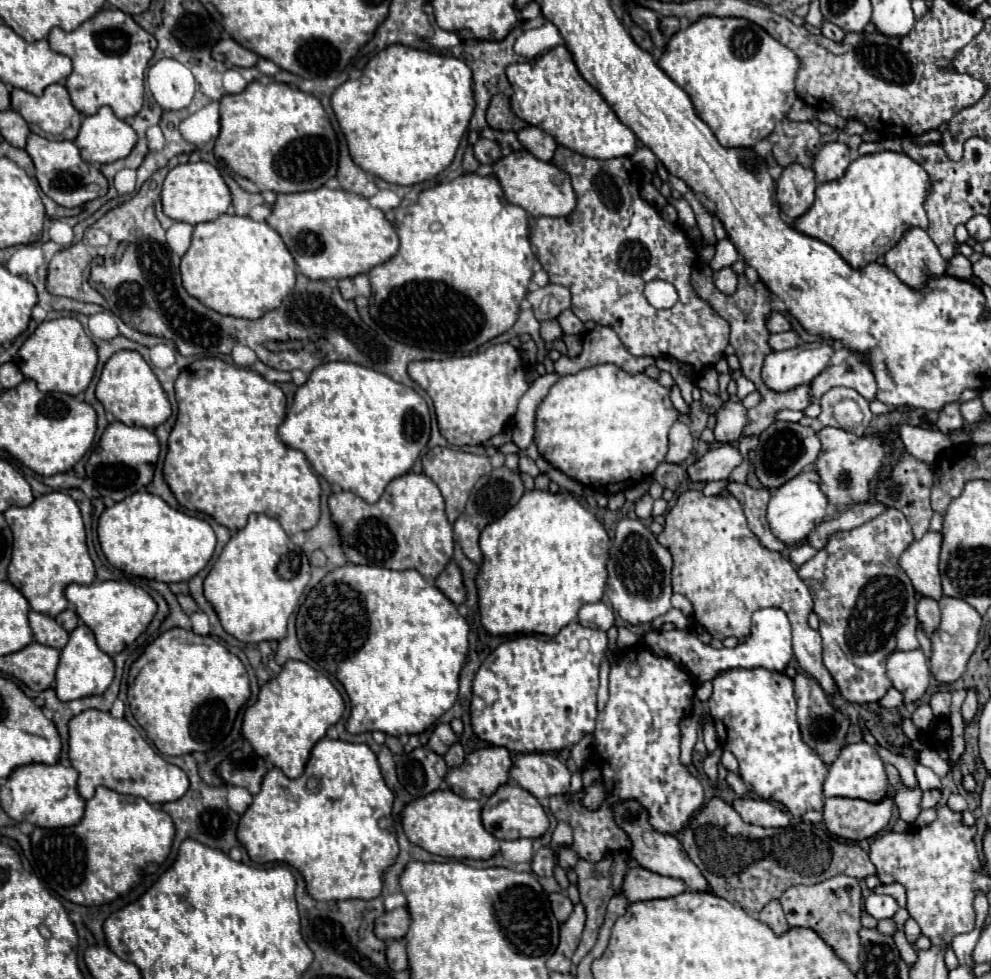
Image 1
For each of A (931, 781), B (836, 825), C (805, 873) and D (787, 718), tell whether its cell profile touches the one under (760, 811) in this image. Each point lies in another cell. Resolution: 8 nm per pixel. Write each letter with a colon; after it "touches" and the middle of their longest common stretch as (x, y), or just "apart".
A: apart
B: apart
C: touches (756, 824)
D: touches (788, 812)

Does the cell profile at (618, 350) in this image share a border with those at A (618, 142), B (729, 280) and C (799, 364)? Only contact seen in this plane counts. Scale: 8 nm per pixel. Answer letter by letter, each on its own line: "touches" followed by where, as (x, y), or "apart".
A: apart
B: apart
C: apart

